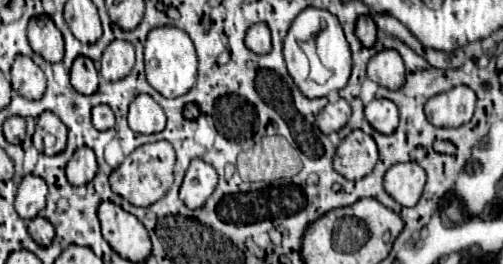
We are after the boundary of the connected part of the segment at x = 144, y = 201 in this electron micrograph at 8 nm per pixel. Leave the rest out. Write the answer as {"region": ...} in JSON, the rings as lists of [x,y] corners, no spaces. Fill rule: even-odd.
{"region":[[[158,140],[154,144],[144,144],[136,148],[126,160],[110,174],[110,186],[116,194],[126,198],[134,206],[150,206],[160,200],[172,186],[172,170],[174,170],[174,148],[166,140]]]}

